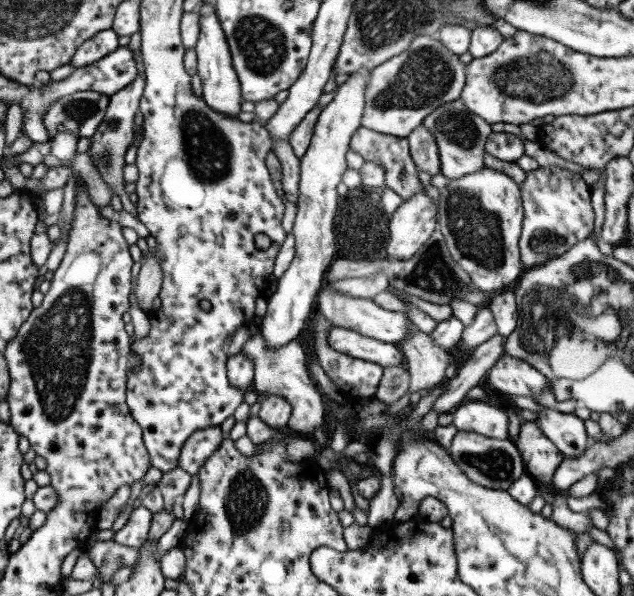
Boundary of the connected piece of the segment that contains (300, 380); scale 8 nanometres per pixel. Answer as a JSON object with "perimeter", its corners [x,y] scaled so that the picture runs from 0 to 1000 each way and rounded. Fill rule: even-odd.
{"perimeter":[[[405,552],[382,579],[379,592],[399,611],[399,656],[405,663],[404,674],[394,681],[393,700],[404,700],[409,690],[409,663],[435,663],[448,668],[457,678],[457,700],[451,720],[468,732],[494,737],[492,728],[511,711],[506,659],[498,644],[486,633],[486,617],[479,587],[470,569],[448,576],[434,586],[418,586],[418,567]]]}

